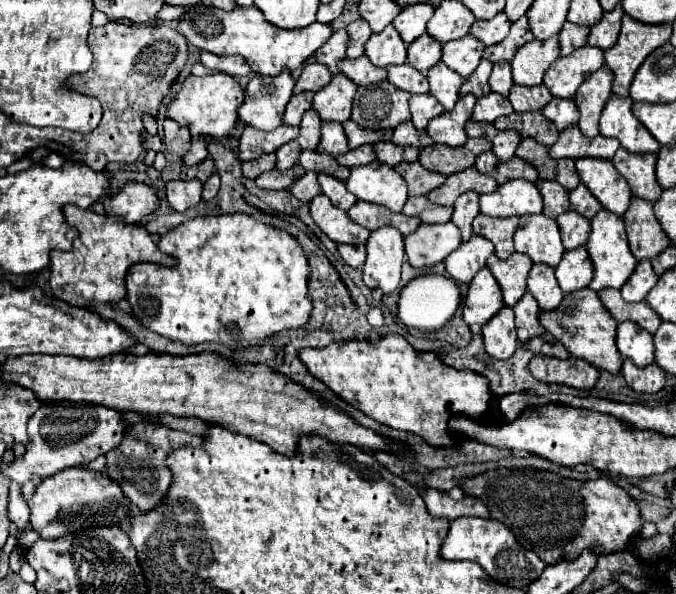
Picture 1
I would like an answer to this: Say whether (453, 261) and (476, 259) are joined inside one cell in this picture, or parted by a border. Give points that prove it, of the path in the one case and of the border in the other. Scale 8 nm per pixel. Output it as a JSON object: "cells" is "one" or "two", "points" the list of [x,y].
{"cells":"one","points":[[472,257]]}

